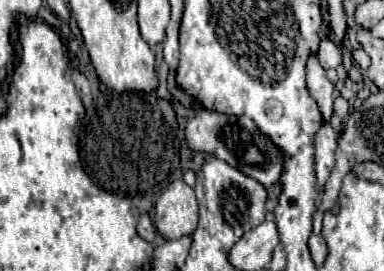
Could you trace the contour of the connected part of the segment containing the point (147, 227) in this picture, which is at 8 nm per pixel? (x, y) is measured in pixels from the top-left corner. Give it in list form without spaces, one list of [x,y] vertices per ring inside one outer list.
[[[148,214],[140,216],[140,222],[138,222],[138,234],[140,234],[146,242],[154,244],[154,240],[156,240],[156,228],[154,228],[154,224],[152,224],[152,220],[150,220]]]

